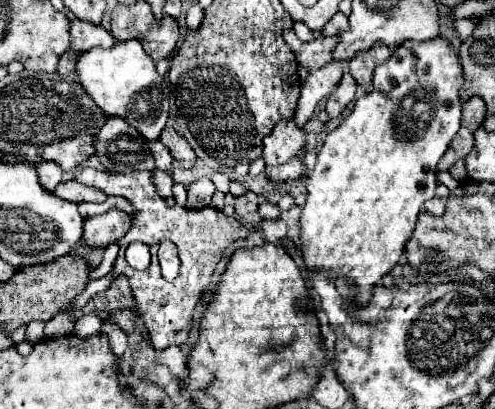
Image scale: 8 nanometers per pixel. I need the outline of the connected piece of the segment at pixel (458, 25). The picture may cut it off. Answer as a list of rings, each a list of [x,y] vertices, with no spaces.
[[[467,17],[467,19],[457,19],[457,21],[455,21],[455,29],[459,31],[461,39],[465,39],[465,37],[467,37],[467,35],[471,35],[471,31],[475,29],[473,17]]]

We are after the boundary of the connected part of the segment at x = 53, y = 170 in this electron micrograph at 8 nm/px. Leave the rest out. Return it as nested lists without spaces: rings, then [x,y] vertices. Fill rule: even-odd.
[[[45,161],[45,163],[37,163],[37,175],[39,175],[39,181],[45,189],[49,191],[55,191],[55,187],[61,183],[61,167],[57,167],[53,161]]]

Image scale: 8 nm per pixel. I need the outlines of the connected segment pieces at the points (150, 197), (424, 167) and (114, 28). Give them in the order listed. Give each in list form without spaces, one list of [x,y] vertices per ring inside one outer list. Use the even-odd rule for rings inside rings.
[[[81,169],[75,175],[75,181],[85,183],[89,187],[99,187],[107,195],[123,195],[132,202],[135,210],[133,225],[131,225],[129,233],[119,241],[119,255],[115,261],[113,275],[129,277],[133,297],[137,301],[139,317],[143,319],[155,349],[165,349],[169,345],[187,343],[189,331],[191,331],[189,327],[191,327],[193,309],[201,301],[203,293],[209,289],[217,263],[223,259],[225,249],[233,241],[247,237],[251,233],[251,229],[247,225],[243,225],[241,221],[210,206],[203,207],[203,209],[189,209],[179,205],[167,207],[165,199],[155,191],[151,171],[133,171],[129,175],[113,175],[113,173],[103,173],[103,171],[95,171],[95,169]],[[161,239],[173,241],[179,249],[181,271],[179,271],[179,279],[175,279],[175,283],[163,281],[159,267],[157,267],[157,243]],[[133,241],[145,243],[151,251],[151,265],[145,271],[135,271],[125,261],[125,249]]]
[[[437,35],[429,41],[405,41],[403,45],[393,49],[393,55],[375,67],[373,73],[373,91],[365,95],[365,99],[357,99],[351,113],[341,121],[341,125],[331,131],[325,141],[323,147],[319,149],[319,157],[317,163],[313,167],[313,171],[309,173],[305,185],[307,185],[307,203],[303,207],[301,213],[301,241],[303,241],[303,259],[305,265],[309,269],[325,269],[325,271],[335,271],[335,275],[345,275],[347,279],[353,281],[353,285],[357,285],[357,303],[367,305],[371,299],[371,287],[393,269],[393,265],[399,263],[401,251],[405,249],[405,243],[409,241],[415,223],[417,223],[417,215],[423,211],[423,203],[427,199],[433,197],[437,179],[435,179],[435,167],[437,161],[441,159],[441,155],[447,151],[451,139],[457,135],[459,127],[461,127],[461,97],[459,97],[459,89],[465,83],[465,75],[463,75],[463,67],[459,63],[459,55],[455,53],[453,45],[443,37]]]
[[[137,1],[133,5],[117,5],[111,11],[111,35],[117,41],[125,41],[125,39],[139,39],[145,47],[145,51],[151,55],[153,61],[159,61],[167,55],[171,55],[171,51],[175,49],[177,41],[179,41],[179,25],[173,17],[165,15],[163,19],[155,19],[151,13],[149,3],[145,1]]]

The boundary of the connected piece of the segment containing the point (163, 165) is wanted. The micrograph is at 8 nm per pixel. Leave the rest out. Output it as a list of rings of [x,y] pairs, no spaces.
[[[155,139],[153,143],[149,143],[149,149],[151,149],[153,157],[155,157],[155,165],[161,171],[167,171],[171,167],[171,153],[169,153],[169,149],[159,139]]]

